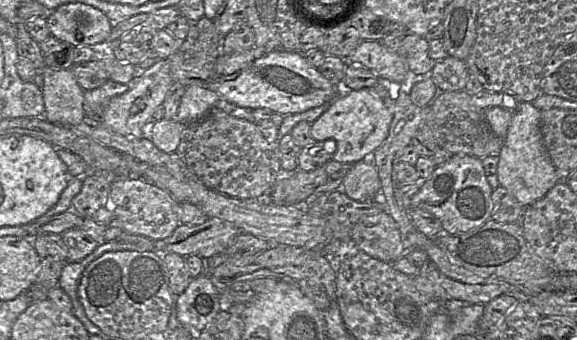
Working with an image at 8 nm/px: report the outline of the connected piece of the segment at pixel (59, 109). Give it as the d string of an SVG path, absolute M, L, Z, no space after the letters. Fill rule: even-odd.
M38 70L43 76L42 94L45 119L53 124L72 127L85 117L84 90L71 70Z

